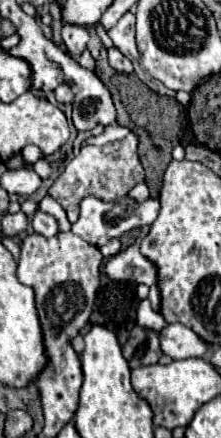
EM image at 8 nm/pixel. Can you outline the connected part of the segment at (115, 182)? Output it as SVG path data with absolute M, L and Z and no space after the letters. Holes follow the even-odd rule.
M135 135L135 151L127 151L129 143L131 143L131 137L125 137L103 147L83 145L79 155L73 157L65 165L63 173L51 185L49 195L67 211L67 217L71 223L75 223L79 217L79 199L83 199L83 195L95 195L103 201L119 201L137 183L145 181L145 171L139 161L139 155L137 155L137 143L139 143L137 135ZM125 155L129 155L129 157L125 157Z

